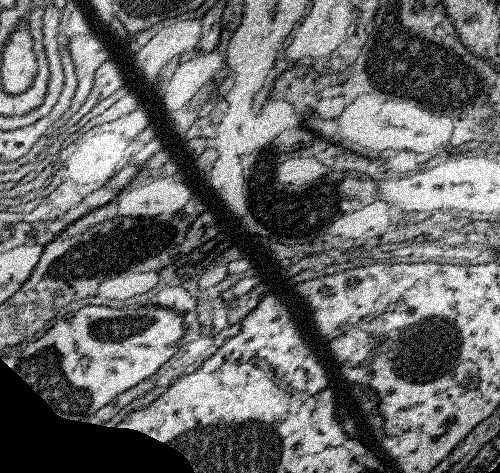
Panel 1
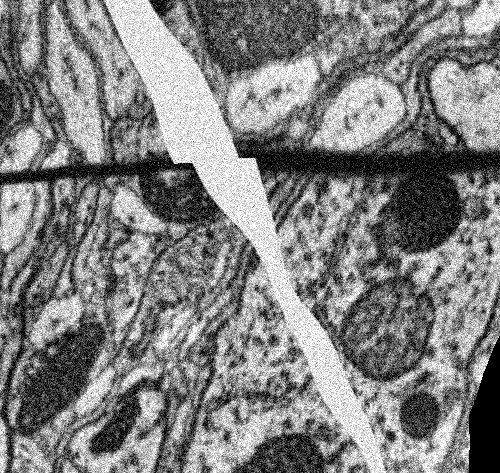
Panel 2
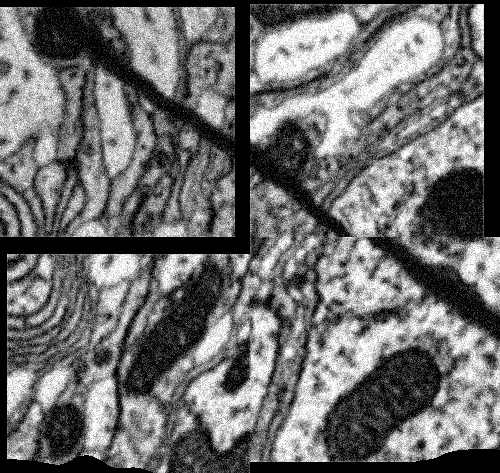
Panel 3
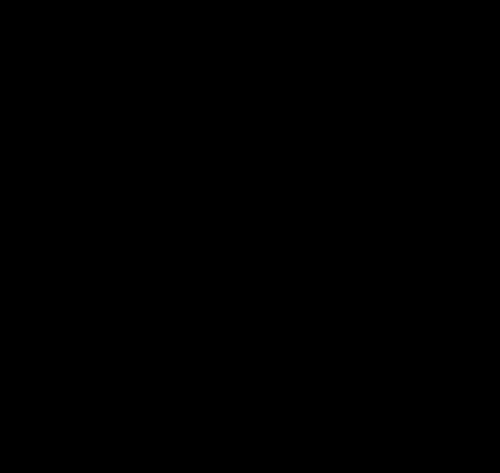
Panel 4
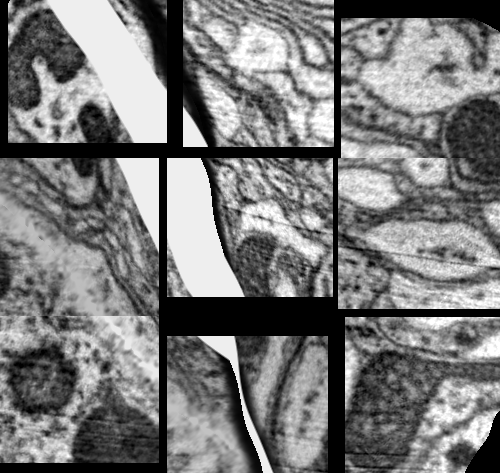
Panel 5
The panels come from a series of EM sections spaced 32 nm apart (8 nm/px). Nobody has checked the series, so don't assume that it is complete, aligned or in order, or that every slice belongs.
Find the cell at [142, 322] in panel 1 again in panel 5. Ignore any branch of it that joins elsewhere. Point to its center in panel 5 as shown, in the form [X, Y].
[57, 80]

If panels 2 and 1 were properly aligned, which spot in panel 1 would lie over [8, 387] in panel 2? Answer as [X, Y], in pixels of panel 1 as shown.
[64, 230]

